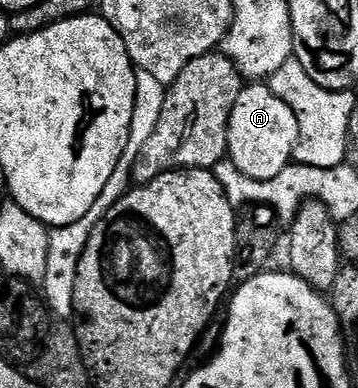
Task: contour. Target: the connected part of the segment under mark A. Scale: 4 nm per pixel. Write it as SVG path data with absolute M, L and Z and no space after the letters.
M264 83L245 84L244 90L238 95L238 103L234 103L234 111L230 117L228 128L228 156L227 158L250 179L270 180L286 166L293 164L296 156L296 144L300 138L298 119L294 111L274 91Z

